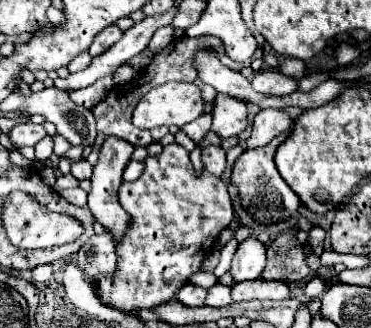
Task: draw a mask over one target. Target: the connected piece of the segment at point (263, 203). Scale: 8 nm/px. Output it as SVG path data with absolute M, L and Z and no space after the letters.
M281 133L277 135L269 145L257 147L257 149L247 149L239 155L239 159L233 165L233 173L231 173L231 183L237 187L239 191L239 201L241 207L261 225L271 225L271 223L279 223L285 221L289 217L293 217L301 205L301 199L293 193L293 189L279 177L279 171L273 163L273 155L275 149L287 139L289 133Z

